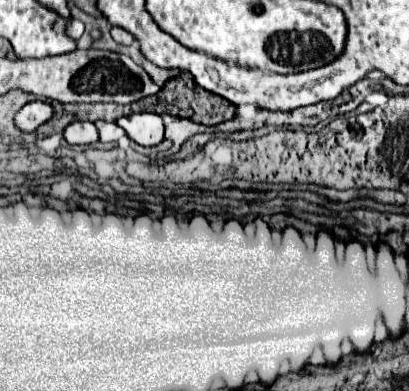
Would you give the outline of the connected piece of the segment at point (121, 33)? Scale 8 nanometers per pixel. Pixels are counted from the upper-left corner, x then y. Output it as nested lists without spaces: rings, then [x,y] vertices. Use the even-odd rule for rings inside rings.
[[[113,26],[110,30],[110,34],[112,38],[121,45],[131,45],[135,38],[123,28]]]

